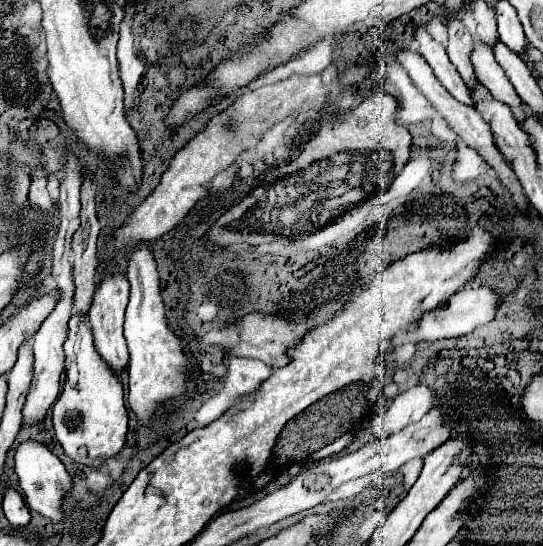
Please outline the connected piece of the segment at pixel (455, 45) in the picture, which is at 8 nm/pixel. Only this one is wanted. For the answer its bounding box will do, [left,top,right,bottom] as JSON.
[445,18,475,84]

